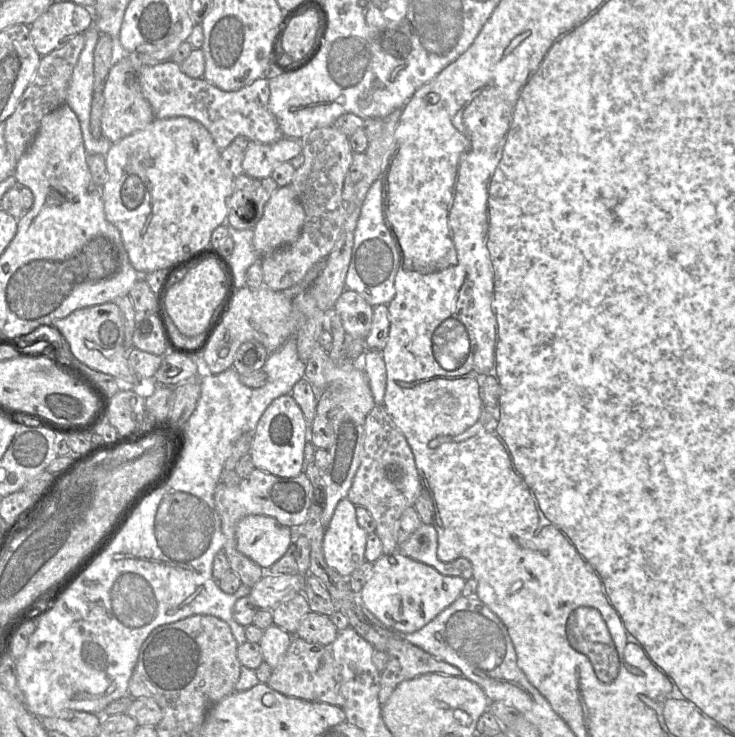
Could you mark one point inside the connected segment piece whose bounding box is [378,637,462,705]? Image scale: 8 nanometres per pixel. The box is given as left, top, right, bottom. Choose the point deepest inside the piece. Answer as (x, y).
(406, 661)

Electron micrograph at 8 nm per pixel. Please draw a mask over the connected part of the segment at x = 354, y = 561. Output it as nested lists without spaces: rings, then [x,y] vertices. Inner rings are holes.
[[[348,498],[340,500],[323,537],[323,554],[327,565],[343,577],[349,577],[357,567],[367,561],[367,536],[368,533],[357,522],[355,505]]]

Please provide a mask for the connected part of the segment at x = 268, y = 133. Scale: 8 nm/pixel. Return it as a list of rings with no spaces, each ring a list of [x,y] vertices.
[[[166,60],[141,68],[140,87],[144,97],[152,107],[155,119],[181,116],[191,118],[202,124],[208,130],[219,150],[224,150],[229,147],[237,136],[245,136],[251,142],[260,144],[271,144],[285,137],[275,116],[269,109],[270,88],[269,80],[265,77],[260,77],[239,90],[224,91],[209,83],[204,77],[189,77],[182,71],[180,65],[172,60]]]

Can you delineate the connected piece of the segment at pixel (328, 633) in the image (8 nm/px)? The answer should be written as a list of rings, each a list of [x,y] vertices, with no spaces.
[[[309,611],[301,620],[295,636],[309,643],[331,646],[338,633],[329,616]]]

